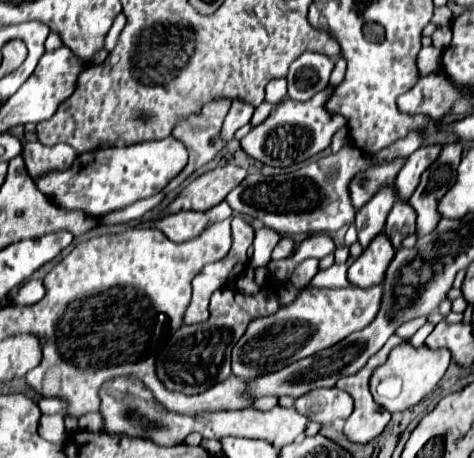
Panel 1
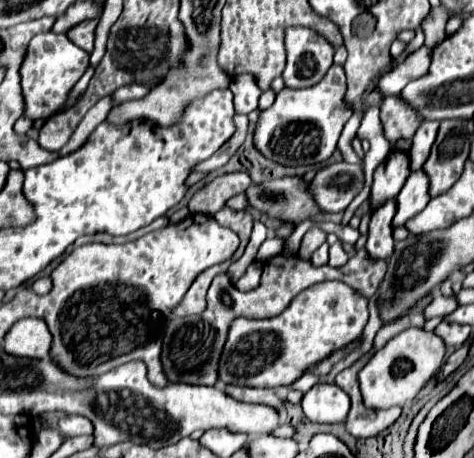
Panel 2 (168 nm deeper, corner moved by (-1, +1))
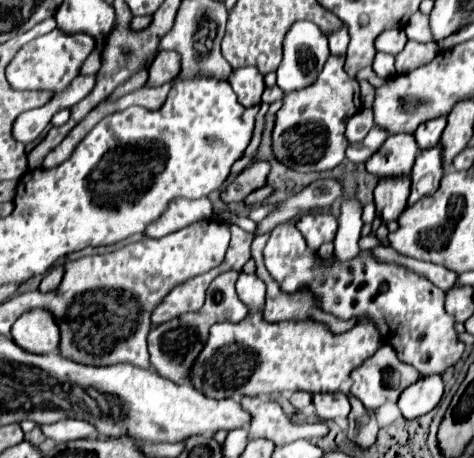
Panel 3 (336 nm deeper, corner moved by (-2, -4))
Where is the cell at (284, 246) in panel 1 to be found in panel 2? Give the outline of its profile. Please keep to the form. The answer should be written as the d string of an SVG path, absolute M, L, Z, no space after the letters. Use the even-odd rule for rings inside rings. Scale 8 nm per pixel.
M265 239L263 243L261 243L261 247L259 247L259 251L257 251L257 255L255 255L255 261L259 261L259 263L263 263L263 261L267 261L269 257L273 257L273 255L277 255L277 253L281 253L283 251L283 243L279 243L279 239Z

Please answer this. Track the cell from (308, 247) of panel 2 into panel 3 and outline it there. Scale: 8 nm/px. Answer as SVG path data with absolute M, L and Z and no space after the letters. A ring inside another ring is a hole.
M310 212L310 214L304 214L296 222L296 228L304 234L308 248L312 248L316 252L324 242L334 240L336 218L332 214L326 214L326 212Z

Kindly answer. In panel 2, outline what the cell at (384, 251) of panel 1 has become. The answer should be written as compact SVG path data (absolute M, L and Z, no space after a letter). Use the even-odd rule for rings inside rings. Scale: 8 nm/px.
M395 199L385 201L377 209L371 211L371 221L369 221L369 239L367 239L367 251L371 257L387 259L393 251L393 235L391 235L391 225L395 217Z

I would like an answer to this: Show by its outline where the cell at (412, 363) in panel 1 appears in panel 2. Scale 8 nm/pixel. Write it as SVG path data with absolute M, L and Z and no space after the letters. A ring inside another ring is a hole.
M417 327L401 331L359 371L359 389L363 395L363 403L371 409L387 409L391 405L403 407L425 387L429 377L443 365L443 361L445 345L439 337Z

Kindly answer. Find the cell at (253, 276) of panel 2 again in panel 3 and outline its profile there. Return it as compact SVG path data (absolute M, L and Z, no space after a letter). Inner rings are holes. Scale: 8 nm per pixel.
M240 272L236 292L250 308L250 316L240 324L214 324L210 338L200 352L194 370L192 384L206 396L228 398L234 394L258 396L282 390L306 390L306 392L350 393L350 374L364 360L374 356L382 346L380 332L372 320L362 320L354 328L342 334L334 334L326 324L316 320L288 320L270 324L262 320L266 286L257 275Z

